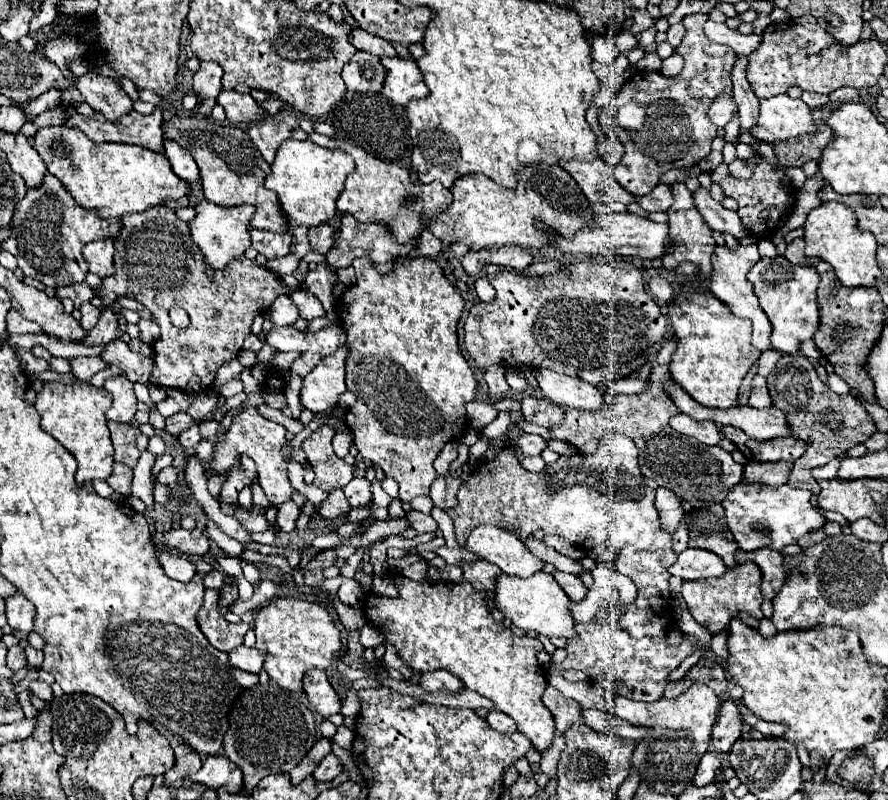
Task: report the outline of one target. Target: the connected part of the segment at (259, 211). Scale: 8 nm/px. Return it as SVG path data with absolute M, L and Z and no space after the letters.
M176 117L164 127L164 137L184 145L200 169L202 179L202 191L204 197L210 203L222 205L222 207L238 207L238 205L254 205L254 229L264 231L290 231L290 225L286 223L286 217L280 211L278 195L274 191L268 191L264 187L266 175L270 175L270 165L262 159L260 151L254 147L252 139L248 139L246 131L228 123L218 123L208 117Z

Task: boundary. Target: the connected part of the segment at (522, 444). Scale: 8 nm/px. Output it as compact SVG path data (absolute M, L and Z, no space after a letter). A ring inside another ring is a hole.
M528 433L518 435L512 445L512 451L516 451L516 455L524 455L524 457L540 455L544 449L546 449L546 441L538 435L528 435Z

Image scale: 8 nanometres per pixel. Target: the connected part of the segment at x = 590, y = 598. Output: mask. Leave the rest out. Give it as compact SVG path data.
M596 561L594 569L594 585L590 587L588 595L570 605L570 613L578 623L590 623L594 613L608 605L622 605L632 603L636 599L636 585L630 577L616 571L610 563Z

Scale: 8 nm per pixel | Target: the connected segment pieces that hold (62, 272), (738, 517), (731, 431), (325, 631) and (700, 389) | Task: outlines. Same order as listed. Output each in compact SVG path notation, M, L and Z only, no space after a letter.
M46 173L42 187L28 189L26 197L18 203L10 227L10 237L2 243L2 249L18 259L18 269L22 269L26 277L42 281L46 287L60 287L84 281L88 267L82 257L82 247L90 241L118 239L122 221L102 219L94 211L80 207L74 197L70 197L70 191L62 187L60 179Z
M736 485L722 501L722 507L726 509L726 523L742 551L758 551L764 547L782 551L786 545L796 545L806 533L820 529L826 519L812 507L804 489L792 489L788 485L780 485L778 489L766 485Z
M724 427L722 429L724 437L730 439L748 461L786 461L794 463L804 451L806 443L794 437L782 437L782 439L770 439L770 441L754 441L748 439L742 431L734 427Z
M278 597L256 613L256 647L266 655L264 669L270 679L286 691L302 691L302 679L310 669L326 671L342 651L342 637L330 613L316 601Z
M684 285L682 293L668 307L678 347L672 355L670 375L694 401L704 407L738 407L738 389L750 365L760 357L752 345L752 323L736 317L720 299L704 287Z

